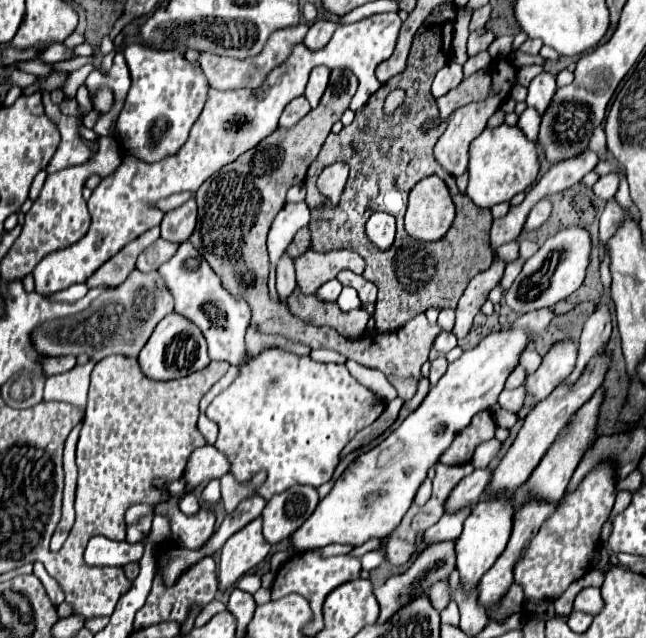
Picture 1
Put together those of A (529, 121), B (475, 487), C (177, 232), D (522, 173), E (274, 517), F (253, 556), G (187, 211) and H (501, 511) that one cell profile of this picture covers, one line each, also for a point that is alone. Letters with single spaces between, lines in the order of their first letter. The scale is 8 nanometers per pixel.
A
B
C G
D
E
F
H

